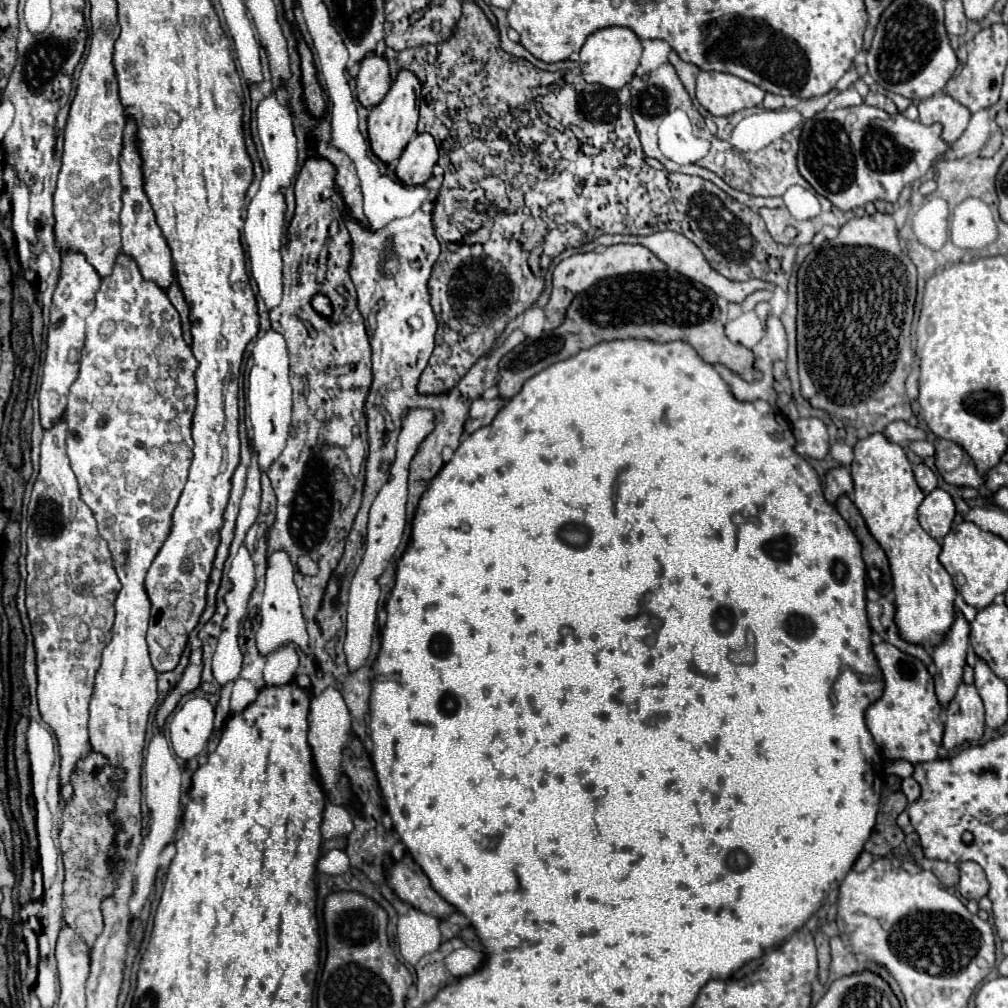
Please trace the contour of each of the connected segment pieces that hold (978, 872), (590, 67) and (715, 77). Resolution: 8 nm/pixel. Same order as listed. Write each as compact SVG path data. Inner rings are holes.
M964 861L960 865L960 883L958 891L966 899L980 901L988 895L988 879L984 875L984 869L974 861Z
M626 27L598 29L586 39L586 43L580 51L582 77L588 83L600 83L608 89L620 89L632 81L634 71L640 63L640 55L642 55L642 43L636 37L636 33L632 33L630 29L626 29Z
M700 71L696 79L696 99L712 115L720 117L760 105L764 99L764 91L736 75Z

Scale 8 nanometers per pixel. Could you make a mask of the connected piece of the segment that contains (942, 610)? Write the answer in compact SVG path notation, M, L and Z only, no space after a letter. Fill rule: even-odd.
M870 433L856 441L850 473L854 481L854 503L890 561L896 595L896 625L906 641L918 645L930 641L936 645L952 625L956 589L938 559L940 545L918 523L916 511L924 493L916 485L906 451L884 433Z

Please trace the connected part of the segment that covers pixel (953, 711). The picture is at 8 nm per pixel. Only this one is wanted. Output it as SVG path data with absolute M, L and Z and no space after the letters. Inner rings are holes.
M960 683L954 699L944 709L944 725L946 725L946 729L944 729L942 745L946 749L956 749L962 743L972 743L972 741L982 739L982 735L984 735L984 705L982 705L982 699L974 685Z

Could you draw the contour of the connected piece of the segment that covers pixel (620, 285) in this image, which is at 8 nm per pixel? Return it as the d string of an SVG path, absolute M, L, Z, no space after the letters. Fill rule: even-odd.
M676 271L632 273L600 281L600 285L594 285L588 291L576 295L568 307L566 321L558 329L548 331L538 339L526 339L508 355L504 355L500 361L500 397L514 397L530 377L558 361L576 355L582 349L596 345L598 341L630 337L650 339L656 343L686 341L706 363L720 363L730 371L736 371L736 375L740 375L744 381L760 379L760 371L756 371L752 363L752 351L740 343L732 343L724 335L716 295L708 287Z

